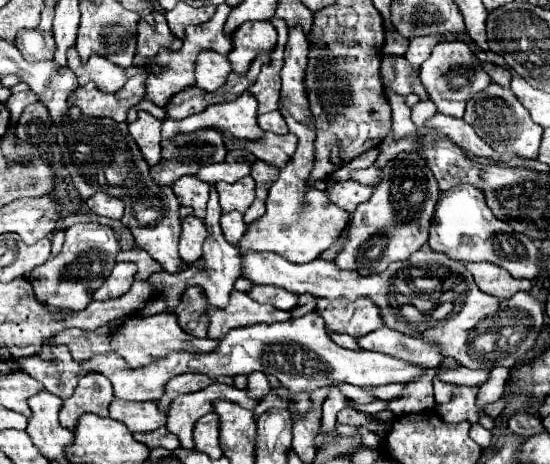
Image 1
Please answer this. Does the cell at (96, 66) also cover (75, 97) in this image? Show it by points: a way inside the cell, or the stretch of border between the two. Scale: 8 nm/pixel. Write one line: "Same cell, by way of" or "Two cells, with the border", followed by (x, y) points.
Two cells, with the border (79, 86), (85, 86), (86, 84), (88, 84), (88, 82), (93, 82), (93, 85), (96, 85), (96, 88), (99, 88), (102, 92), (111, 94)

